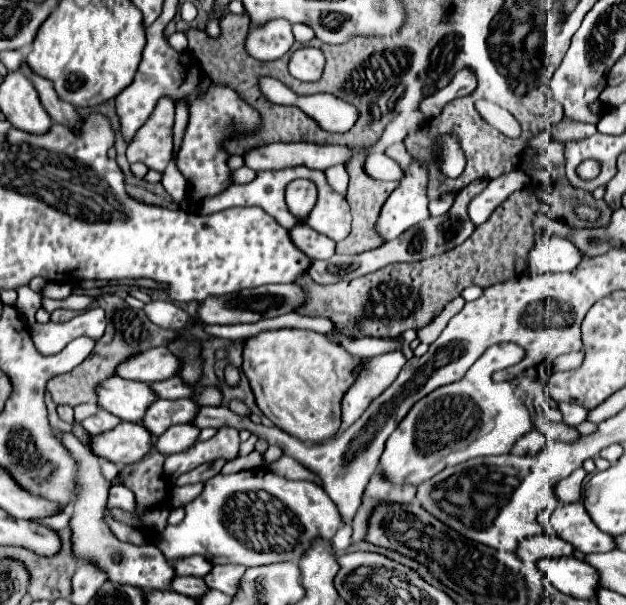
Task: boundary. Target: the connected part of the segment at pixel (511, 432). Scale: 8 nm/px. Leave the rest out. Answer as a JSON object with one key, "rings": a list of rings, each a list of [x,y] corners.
{"rings":[[[496,344],[492,348],[488,348],[476,362],[474,366],[468,370],[468,374],[458,380],[452,382],[448,386],[436,388],[434,392],[430,392],[428,396],[424,396],[422,400],[418,400],[410,412],[404,416],[404,420],[398,424],[398,428],[390,434],[388,442],[386,442],[386,450],[380,458],[380,472],[390,478],[396,484],[414,484],[420,486],[424,480],[436,476],[438,472],[442,472],[448,466],[456,466],[460,462],[466,462],[470,458],[476,456],[490,456],[490,454],[508,454],[514,446],[514,442],[524,436],[526,432],[534,430],[534,422],[532,422],[532,412],[524,406],[524,398],[528,394],[538,396],[542,392],[544,386],[532,386],[528,380],[512,380],[512,382],[494,382],[492,374],[496,370],[508,368],[518,364],[524,358],[524,350],[520,350],[520,346],[516,344]]]}

